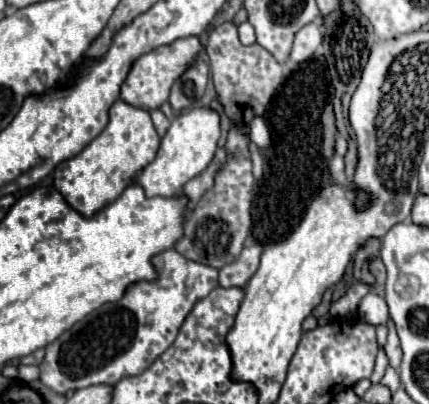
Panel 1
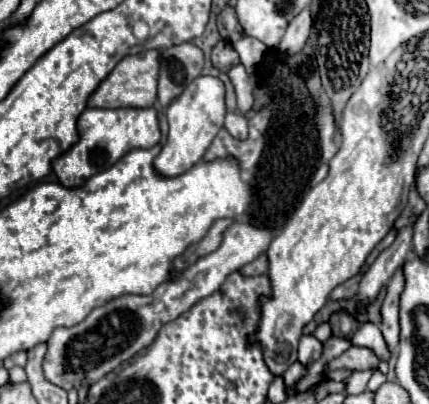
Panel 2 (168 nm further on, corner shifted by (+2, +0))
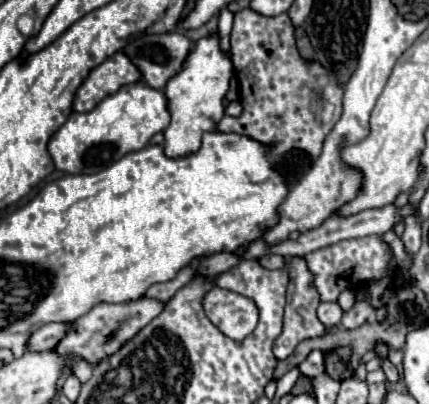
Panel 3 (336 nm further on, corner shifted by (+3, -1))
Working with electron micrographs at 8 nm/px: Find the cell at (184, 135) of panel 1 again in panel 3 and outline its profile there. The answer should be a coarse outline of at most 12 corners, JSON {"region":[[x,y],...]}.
{"region":[[202,36],[164,92],[170,158],[224,116],[232,60]]}

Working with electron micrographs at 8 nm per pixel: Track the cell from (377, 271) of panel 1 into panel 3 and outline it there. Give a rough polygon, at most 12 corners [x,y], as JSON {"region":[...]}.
{"region":[[322,302],[316,314],[326,326],[336,326],[342,318],[338,302]]}

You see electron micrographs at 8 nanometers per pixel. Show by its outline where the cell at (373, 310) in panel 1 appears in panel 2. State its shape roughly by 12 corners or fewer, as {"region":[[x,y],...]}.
{"region":[[363,323],[350,342],[373,349],[379,359],[389,359],[377,323]]}

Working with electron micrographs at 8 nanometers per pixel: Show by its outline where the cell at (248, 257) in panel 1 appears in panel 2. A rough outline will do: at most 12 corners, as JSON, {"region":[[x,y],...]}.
{"region":[[267,255],[239,269],[241,275],[263,275],[267,271]]}

